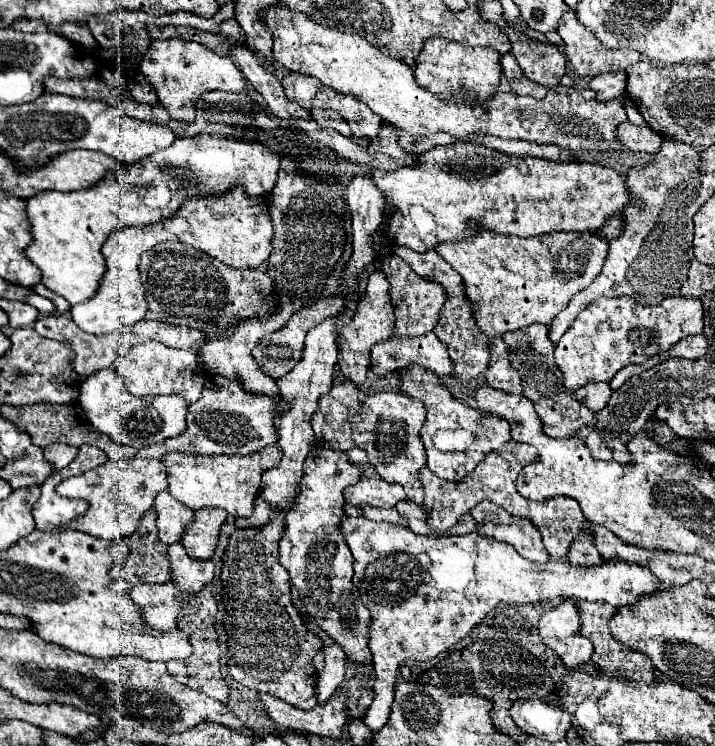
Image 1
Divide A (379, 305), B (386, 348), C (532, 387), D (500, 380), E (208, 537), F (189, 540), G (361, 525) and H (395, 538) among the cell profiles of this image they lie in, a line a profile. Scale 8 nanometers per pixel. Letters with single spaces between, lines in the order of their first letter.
A
B
C
D
E F
G H

